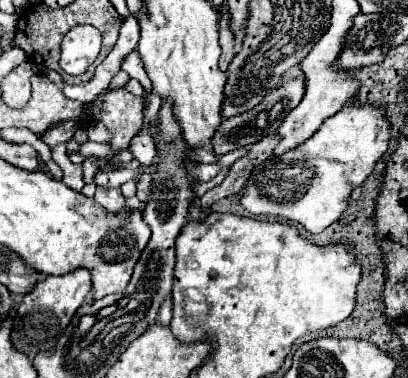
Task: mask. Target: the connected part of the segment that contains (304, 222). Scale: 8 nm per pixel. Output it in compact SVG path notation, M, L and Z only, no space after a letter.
M350 101L340 109L334 117L326 119L322 127L306 139L302 145L268 159L268 163L262 163L256 167L252 177L248 177L244 191L240 195L240 205L254 217L278 217L286 221L296 221L300 223L308 233L318 235L322 233L328 225L340 219L344 213L350 193L356 187L362 187L366 177L372 173L376 161L386 153L388 149L388 139L390 139L390 123L386 123L384 111L368 105L358 105L356 101Z

